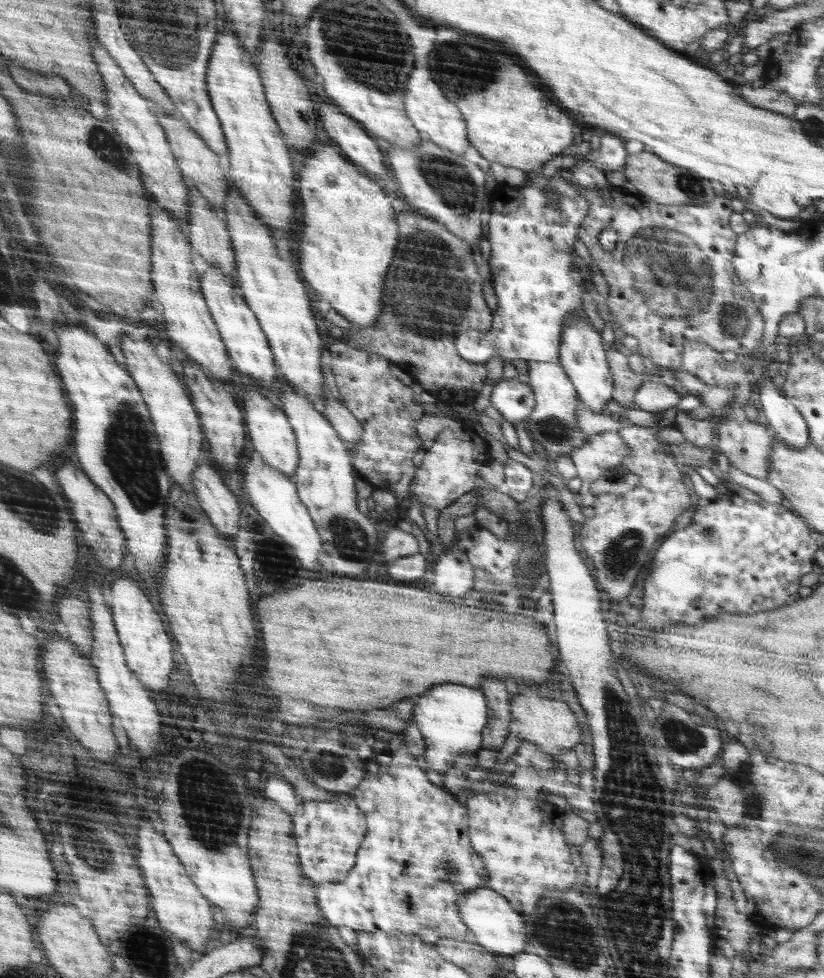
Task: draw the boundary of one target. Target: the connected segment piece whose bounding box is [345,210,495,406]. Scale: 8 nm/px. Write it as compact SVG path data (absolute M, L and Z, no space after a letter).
M403 210L398 213L398 244L384 278L386 300L376 325L356 327L348 332L358 350L374 353L394 362L398 372L419 390L429 392L446 404L475 404L487 380L486 367L463 360L454 344L458 332L468 329L488 332L494 311L486 302L482 266L474 258L474 246L466 244L441 222Z

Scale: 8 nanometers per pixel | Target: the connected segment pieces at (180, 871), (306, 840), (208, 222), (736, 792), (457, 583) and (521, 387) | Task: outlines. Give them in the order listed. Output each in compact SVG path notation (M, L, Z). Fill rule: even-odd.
M148 820L140 822L138 850L140 850L138 864L142 866L142 874L146 874L146 882L150 882L153 911L162 928L165 928L170 936L178 937L179 941L188 944L199 956L204 954L208 936L212 934L212 926L214 926L210 901L198 892L194 882L186 876L180 860L174 856L166 838L162 838Z
M340 793L338 799L332 802L301 802L292 817L305 877L316 888L322 884L344 880L356 863L358 850L367 832L365 814L357 807L351 793Z
M190 184L188 189L192 203L187 229L189 243L208 264L225 271L238 285L236 251L223 216L213 209L209 199L205 199L196 187Z
M724 776L704 790L702 807L712 806L727 829L736 829L745 815L743 784L736 784L732 776Z
M451 547L439 556L434 568L432 588L438 594L462 596L472 588L474 566L468 557L456 547Z
M517 378L498 381L490 394L490 402L504 420L512 424L524 420L527 422L536 406L532 387Z

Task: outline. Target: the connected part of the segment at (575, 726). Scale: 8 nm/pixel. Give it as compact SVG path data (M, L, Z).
M522 688L517 695L514 695L511 705L512 722L509 724L509 734L535 743L542 752L561 756L567 749L573 749L583 741L583 732L576 715L560 699L545 697L537 688Z

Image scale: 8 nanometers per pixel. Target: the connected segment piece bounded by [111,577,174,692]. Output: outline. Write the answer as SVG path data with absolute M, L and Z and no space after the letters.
M119 577L111 589L114 622L117 624L118 634L122 636L122 646L126 646L126 662L130 662L130 670L134 670L138 678L142 678L142 682L146 682L146 686L150 686L152 690L166 690L168 674L174 668L174 662L172 644L160 616L154 612L154 606L144 596L140 586L129 577Z

